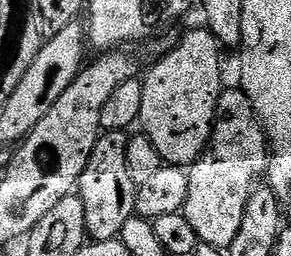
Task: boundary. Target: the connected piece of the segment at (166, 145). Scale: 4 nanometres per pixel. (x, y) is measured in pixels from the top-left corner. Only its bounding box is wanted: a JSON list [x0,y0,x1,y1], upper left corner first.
[139,28,222,168]

